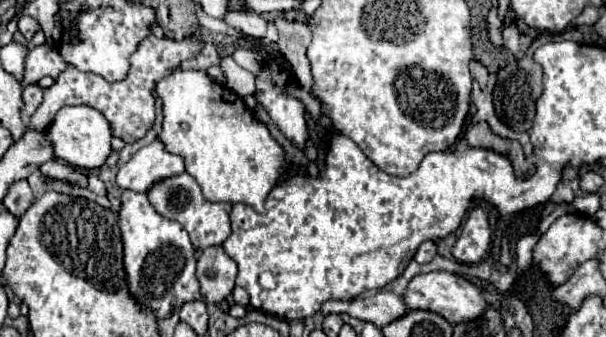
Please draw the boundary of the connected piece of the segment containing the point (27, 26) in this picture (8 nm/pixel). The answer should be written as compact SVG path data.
M23 16L17 26L19 26L19 32L25 36L27 42L29 42L29 40L33 38L33 34L39 30L39 22L37 22L35 18L29 18L29 16Z

